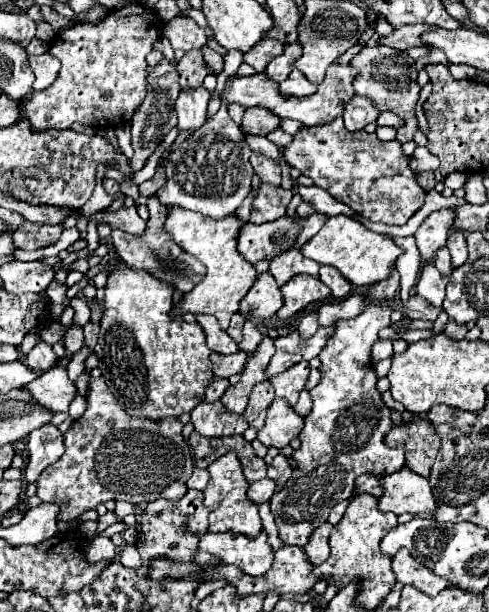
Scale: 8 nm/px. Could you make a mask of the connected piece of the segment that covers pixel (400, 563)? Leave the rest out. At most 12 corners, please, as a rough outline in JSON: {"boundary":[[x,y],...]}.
{"boundary":[[406,548],[392,558],[398,582],[430,596],[448,586],[446,578],[420,564]]}

